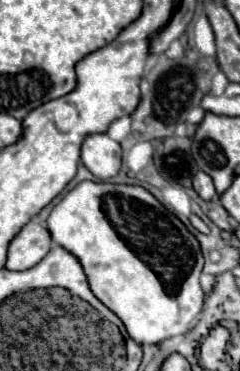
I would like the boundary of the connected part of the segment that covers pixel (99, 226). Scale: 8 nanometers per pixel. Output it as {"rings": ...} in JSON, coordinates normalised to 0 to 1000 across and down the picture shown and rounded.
{"rings":[[[346,488],[221,558],[196,601],[221,655],[271,666],[329,698],[396,801],[513,865],[563,925],[654,930],[788,892],[854,817],[854,795],[829,768],[854,698],[838,687],[829,650],[613,509],[579,499]]]}

